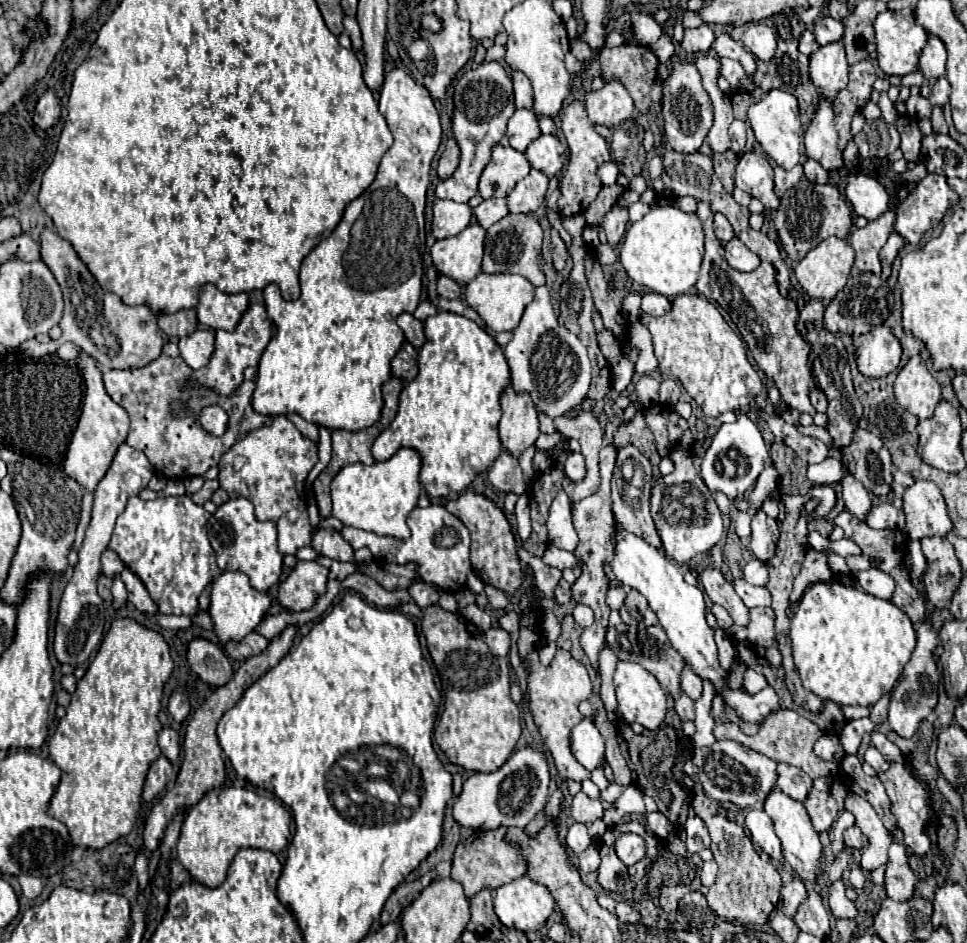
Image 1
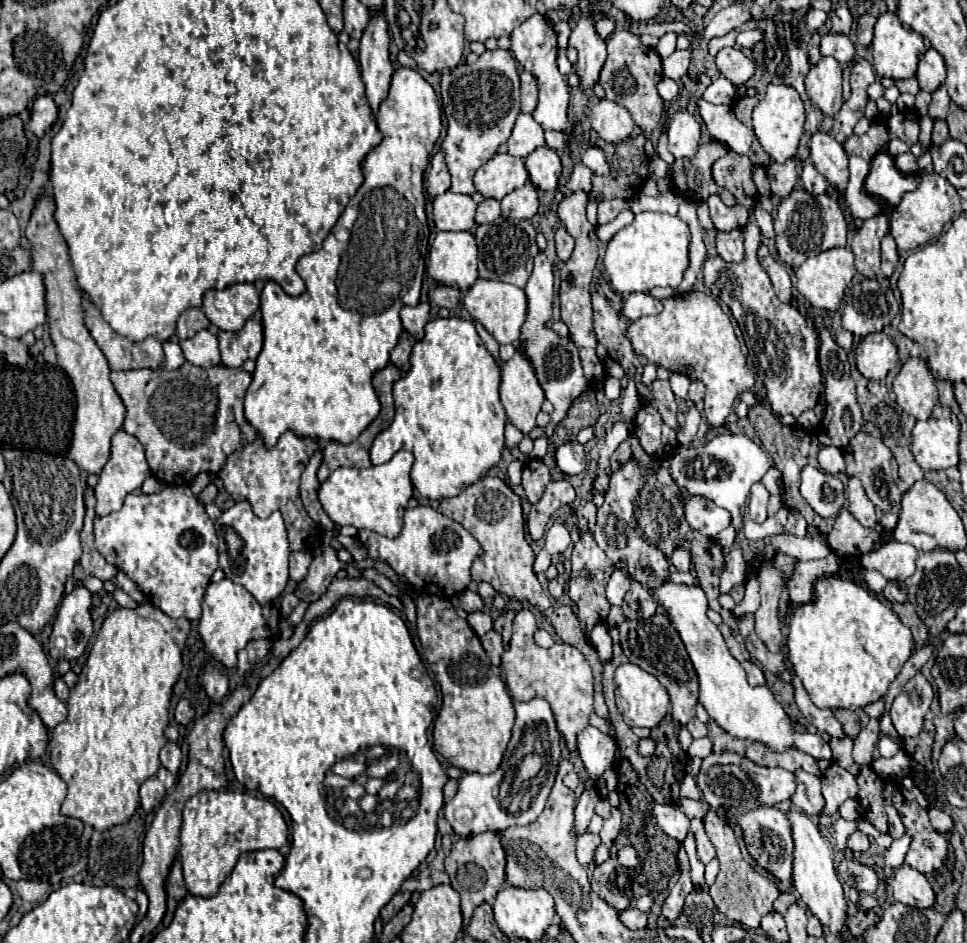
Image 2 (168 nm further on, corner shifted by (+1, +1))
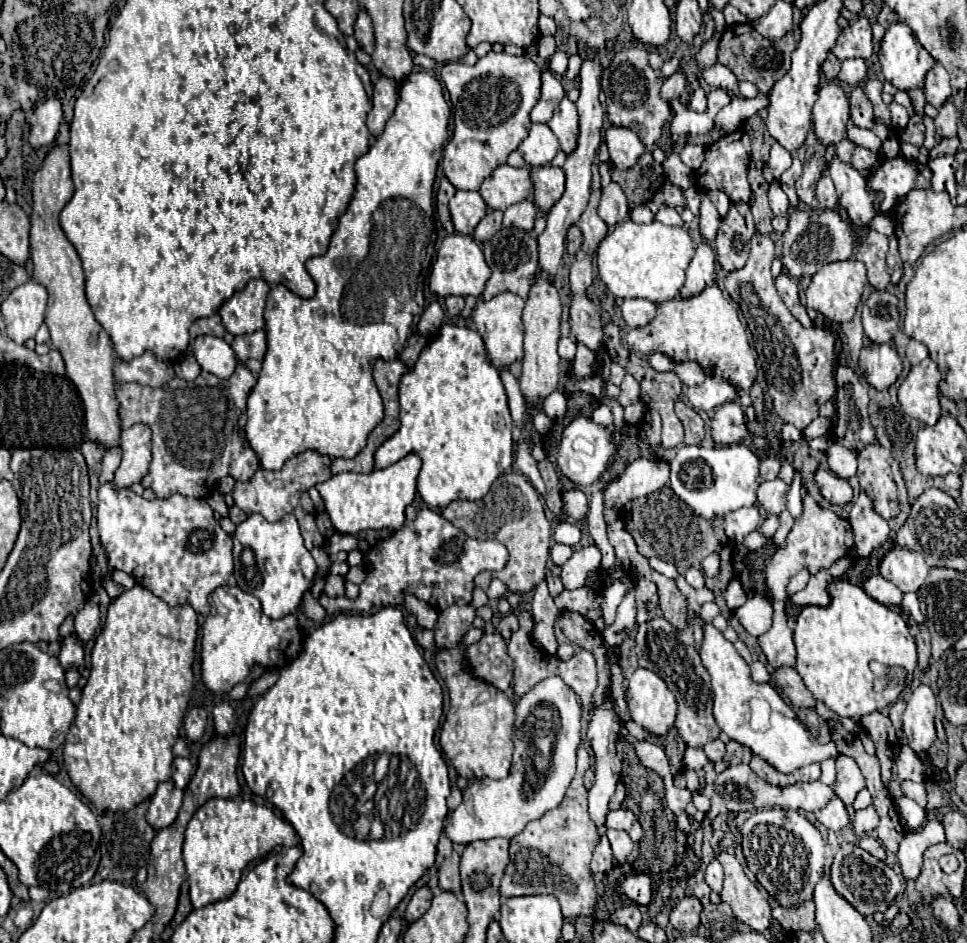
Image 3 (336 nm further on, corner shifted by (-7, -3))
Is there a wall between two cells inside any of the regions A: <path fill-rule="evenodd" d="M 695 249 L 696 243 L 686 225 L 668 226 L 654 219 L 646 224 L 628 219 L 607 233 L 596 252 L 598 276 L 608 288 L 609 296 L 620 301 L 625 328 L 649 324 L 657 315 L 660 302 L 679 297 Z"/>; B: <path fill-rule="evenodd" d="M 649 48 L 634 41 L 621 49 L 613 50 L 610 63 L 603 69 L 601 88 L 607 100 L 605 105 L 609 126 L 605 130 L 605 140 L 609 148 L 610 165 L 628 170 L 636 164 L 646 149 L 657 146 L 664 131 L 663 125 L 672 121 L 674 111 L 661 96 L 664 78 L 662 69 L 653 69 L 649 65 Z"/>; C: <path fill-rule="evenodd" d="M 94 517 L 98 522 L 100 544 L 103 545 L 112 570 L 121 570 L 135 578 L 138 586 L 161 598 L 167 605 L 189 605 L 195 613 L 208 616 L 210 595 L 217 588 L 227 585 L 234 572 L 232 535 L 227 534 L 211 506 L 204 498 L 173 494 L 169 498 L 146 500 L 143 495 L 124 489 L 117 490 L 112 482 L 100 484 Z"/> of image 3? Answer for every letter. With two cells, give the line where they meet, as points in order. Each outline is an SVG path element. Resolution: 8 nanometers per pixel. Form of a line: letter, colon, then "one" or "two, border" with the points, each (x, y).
A: two, border (619, 300), (626, 297), (642, 297), (655, 301), (658, 304)
B: two, border (609, 123), (630, 127), (645, 143), (646, 148)
C: one

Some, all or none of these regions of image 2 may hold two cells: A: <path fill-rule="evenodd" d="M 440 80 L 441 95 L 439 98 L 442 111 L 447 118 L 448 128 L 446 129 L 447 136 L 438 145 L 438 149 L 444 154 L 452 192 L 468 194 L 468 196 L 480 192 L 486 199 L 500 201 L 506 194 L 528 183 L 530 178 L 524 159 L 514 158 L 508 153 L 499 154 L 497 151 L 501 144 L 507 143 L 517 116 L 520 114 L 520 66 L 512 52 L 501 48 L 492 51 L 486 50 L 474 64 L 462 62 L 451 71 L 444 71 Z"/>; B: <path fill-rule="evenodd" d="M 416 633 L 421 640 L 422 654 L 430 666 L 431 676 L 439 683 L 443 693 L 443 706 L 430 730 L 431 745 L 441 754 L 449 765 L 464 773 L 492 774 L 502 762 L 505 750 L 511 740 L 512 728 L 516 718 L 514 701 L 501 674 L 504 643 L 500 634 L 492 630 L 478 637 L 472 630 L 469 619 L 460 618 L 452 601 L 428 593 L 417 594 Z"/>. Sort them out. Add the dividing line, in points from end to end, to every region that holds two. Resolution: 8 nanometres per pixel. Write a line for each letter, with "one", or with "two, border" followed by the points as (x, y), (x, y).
A: two, border (498, 153), (495, 153), (472, 175), (476, 191)
B: two, border (479, 637), (478, 640), (491, 663), (500, 668)

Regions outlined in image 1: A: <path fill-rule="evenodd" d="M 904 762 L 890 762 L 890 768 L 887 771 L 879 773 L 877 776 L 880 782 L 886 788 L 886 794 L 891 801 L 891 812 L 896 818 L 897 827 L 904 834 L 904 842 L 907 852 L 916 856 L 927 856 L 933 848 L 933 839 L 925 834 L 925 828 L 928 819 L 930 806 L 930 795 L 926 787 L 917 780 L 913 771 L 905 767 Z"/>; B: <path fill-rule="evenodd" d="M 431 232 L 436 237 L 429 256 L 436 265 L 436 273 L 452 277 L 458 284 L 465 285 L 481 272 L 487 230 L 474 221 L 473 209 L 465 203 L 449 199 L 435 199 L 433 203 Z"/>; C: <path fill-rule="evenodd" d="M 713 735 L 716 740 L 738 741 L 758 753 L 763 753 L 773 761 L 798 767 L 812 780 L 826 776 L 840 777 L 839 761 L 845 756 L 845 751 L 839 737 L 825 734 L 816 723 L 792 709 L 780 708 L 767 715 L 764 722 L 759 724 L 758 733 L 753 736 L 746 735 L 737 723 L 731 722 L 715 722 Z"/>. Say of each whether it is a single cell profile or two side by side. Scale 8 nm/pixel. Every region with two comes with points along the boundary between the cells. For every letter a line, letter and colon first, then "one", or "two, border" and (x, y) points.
A: one
B: two, border (473, 221), (453, 237), (436, 240)
C: two, border (825, 734), (822, 734), (815, 741), (813, 751), (819, 757), (834, 759), (838, 762)

